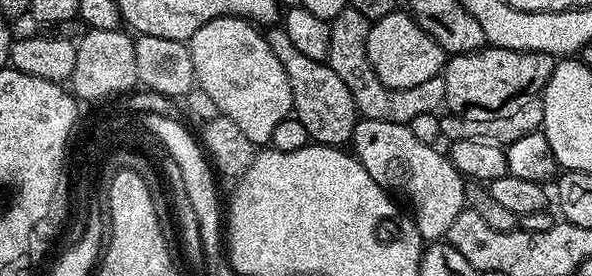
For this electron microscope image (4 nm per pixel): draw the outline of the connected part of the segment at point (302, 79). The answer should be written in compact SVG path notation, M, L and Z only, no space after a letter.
M274 26L265 33L268 46L276 58L280 58L280 66L284 66L284 74L288 74L288 86L292 86L294 99L293 115L298 116L302 128L309 139L315 144L332 144L346 146L354 139L354 128L360 119L358 107L348 90L344 86L340 74L330 68L326 60L308 58L288 38L285 27Z

